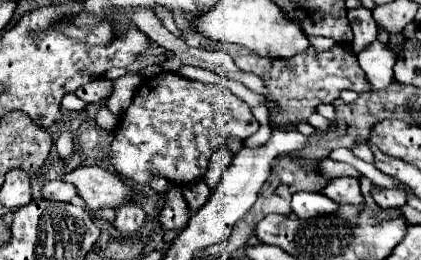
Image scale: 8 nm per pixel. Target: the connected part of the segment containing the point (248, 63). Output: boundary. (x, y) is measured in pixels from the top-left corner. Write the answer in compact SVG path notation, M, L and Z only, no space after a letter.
M340 43L334 45L334 49L322 53L310 47L306 53L294 55L290 59L268 59L254 53L236 55L234 59L242 71L250 71L266 83L270 91L266 99L276 103L276 107L270 109L270 121L280 129L294 129L298 121L306 121L316 111L318 103L332 103L342 89L352 89L356 93L370 91L370 83L366 81L366 75L358 65L356 55L352 55Z

